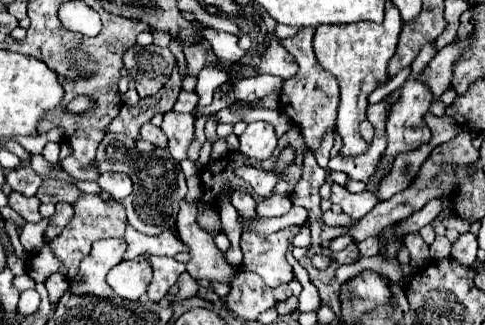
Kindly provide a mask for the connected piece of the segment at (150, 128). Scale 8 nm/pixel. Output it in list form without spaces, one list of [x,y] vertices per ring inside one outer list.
[[[153,124],[141,126],[139,138],[141,138],[141,140],[147,140],[147,142],[159,146],[159,148],[167,148],[167,138],[165,138],[165,134],[163,134],[157,126],[153,126]]]

